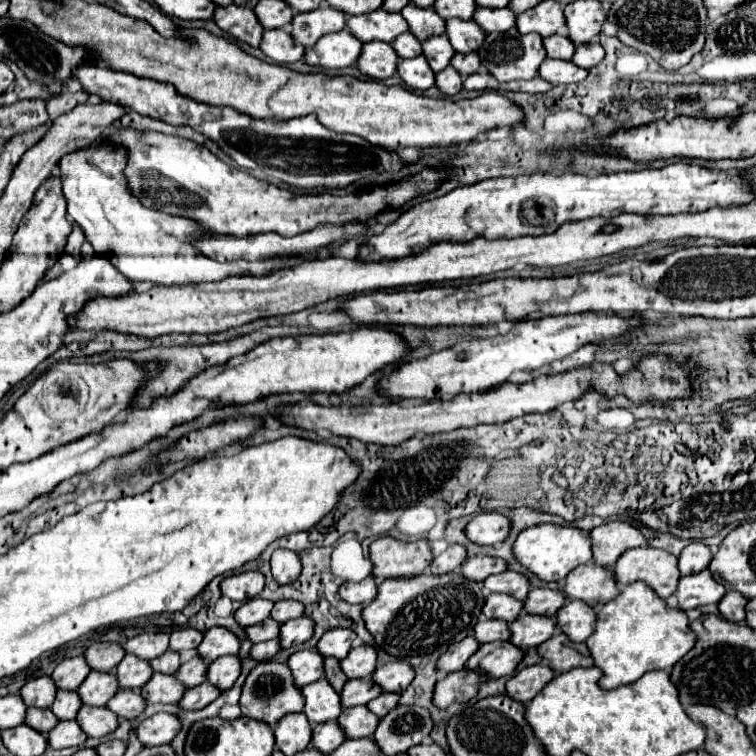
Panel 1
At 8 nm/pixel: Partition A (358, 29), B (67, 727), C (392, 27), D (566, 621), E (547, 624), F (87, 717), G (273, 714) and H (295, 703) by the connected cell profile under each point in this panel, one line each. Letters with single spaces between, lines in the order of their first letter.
A C
B
D
E
F
G H

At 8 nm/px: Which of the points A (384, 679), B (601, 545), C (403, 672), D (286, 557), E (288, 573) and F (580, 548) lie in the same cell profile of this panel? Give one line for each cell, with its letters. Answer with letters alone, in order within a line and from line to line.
A C
B
D E
F

